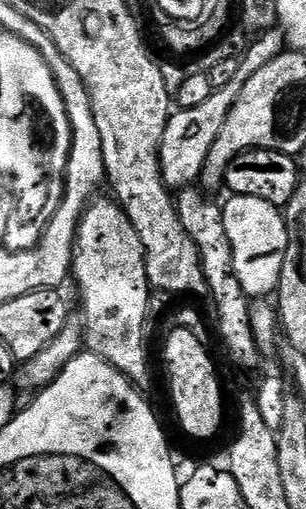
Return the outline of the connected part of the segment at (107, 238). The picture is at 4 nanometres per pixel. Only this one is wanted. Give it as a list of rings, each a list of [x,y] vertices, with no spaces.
[[[112,198],[100,199],[93,199],[84,211],[72,251],[70,276],[73,281],[76,279],[80,308],[84,311],[82,344],[87,351],[117,368],[127,380],[144,390],[152,380],[148,340],[144,337],[150,293],[146,258],[142,242],[120,205]]]

